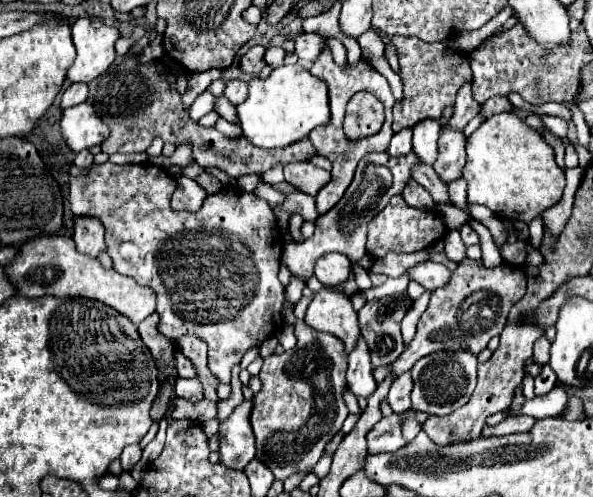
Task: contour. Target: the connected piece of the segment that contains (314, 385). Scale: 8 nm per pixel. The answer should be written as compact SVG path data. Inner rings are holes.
M291 277L291 283L287 285L287 315L285 321L291 321L295 325L295 337L297 345L291 351L285 351L281 355L271 355L263 359L263 367L259 371L259 379L263 383L261 391L253 397L253 409L251 409L251 429L255 433L257 441L257 459L265 463L277 481L285 481L293 473L307 473L313 471L319 457L325 451L325 445L333 439L333 435L341 429L345 417L347 417L347 405L343 401L343 393L347 389L347 353L343 347L343 341L337 339L331 333L319 333L307 323L297 321L293 315L293 305L301 299L301 289L305 287L303 279Z

